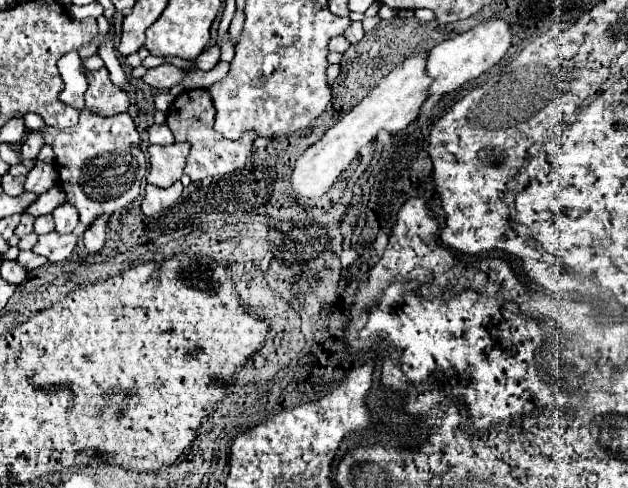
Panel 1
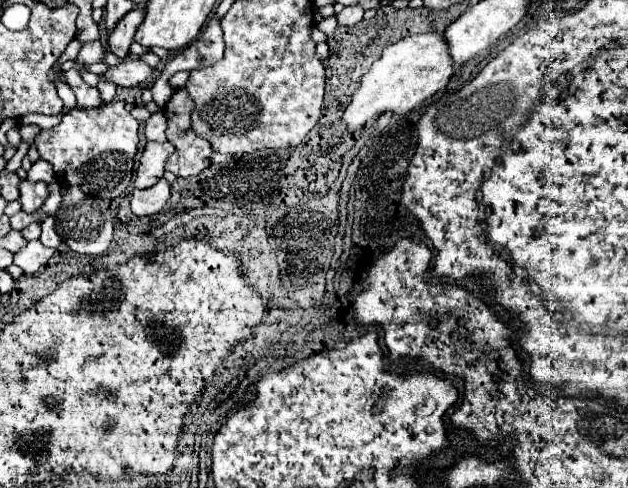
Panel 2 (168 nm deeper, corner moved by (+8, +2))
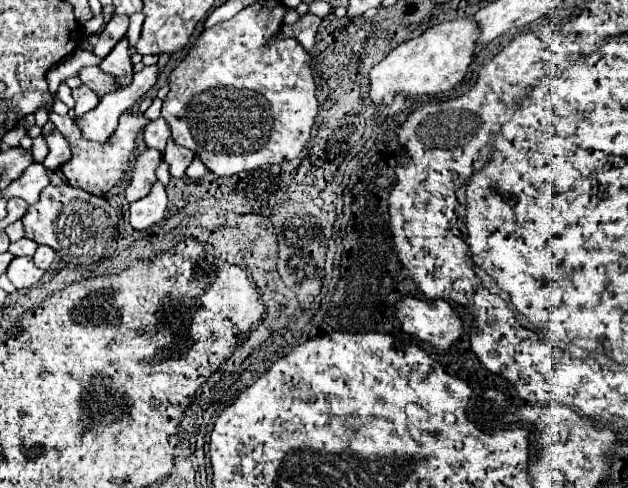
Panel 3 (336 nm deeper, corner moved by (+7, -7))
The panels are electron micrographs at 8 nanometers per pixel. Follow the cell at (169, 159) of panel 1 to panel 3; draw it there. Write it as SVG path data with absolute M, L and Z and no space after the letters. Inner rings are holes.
M151 148L143 150L137 156L137 160L133 164L133 170L131 170L133 172L131 182L125 188L127 202L141 200L141 198L145 198L149 194L153 180L157 180L155 178L155 168L159 166L159 162L161 162L161 154L157 150L151 150Z

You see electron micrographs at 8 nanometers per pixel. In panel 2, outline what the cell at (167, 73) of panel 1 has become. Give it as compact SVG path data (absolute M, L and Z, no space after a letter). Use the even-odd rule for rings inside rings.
M130 61L130 63L122 63L122 65L108 69L106 77L108 77L108 81L112 81L120 87L132 87L132 85L140 85L146 79L150 79L152 73L154 73L154 69L148 63Z

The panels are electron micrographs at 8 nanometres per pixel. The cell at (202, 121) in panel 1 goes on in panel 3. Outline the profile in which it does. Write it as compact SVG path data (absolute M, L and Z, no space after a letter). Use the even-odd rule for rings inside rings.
M173 140L167 142L167 148L163 152L163 158L169 162L169 170L171 170L171 176L175 178L181 178L185 176L185 168L191 164L191 160L195 158L195 154L183 146L177 146Z

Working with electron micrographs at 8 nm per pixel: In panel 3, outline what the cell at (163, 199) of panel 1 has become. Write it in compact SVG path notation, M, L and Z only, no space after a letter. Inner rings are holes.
M157 180L153 186L151 186L151 192L133 202L129 206L129 220L131 220L131 226L135 230L145 230L153 224L157 224L159 220L163 220L165 216L165 210L167 210L167 194L165 194L165 186Z

